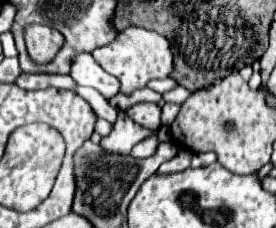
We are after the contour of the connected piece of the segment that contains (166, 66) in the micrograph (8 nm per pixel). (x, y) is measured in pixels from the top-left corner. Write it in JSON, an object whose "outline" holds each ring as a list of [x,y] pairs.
{"outline":[[[129,25],[125,31],[117,35],[113,43],[97,47],[93,51],[93,57],[107,73],[115,75],[121,81],[121,93],[125,95],[131,95],[133,91],[147,87],[151,79],[165,79],[173,73],[173,53],[169,41],[159,33],[147,31],[137,25]]]}

